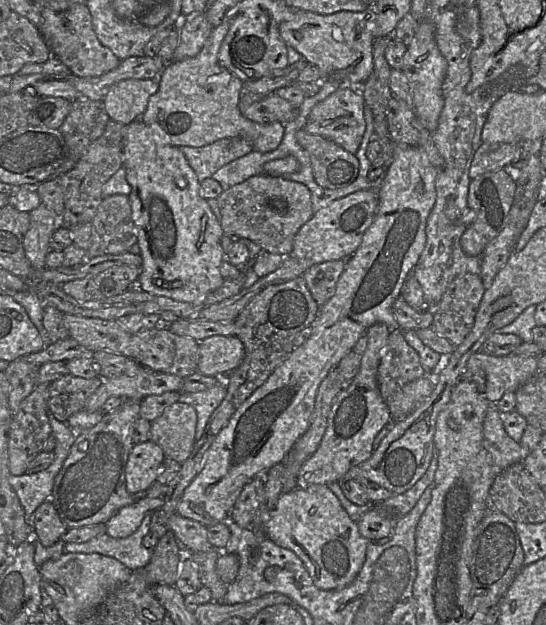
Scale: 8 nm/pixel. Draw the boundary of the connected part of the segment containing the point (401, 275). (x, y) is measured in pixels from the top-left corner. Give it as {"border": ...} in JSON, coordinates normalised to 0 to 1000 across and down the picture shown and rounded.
{"border":[[[722,232],[718,261],[711,269],[698,299],[692,304],[692,333],[685,352],[678,363],[668,370],[661,392],[648,403],[648,406],[634,416],[632,429],[615,453],[612,472],[592,490],[584,493],[584,499],[579,510],[568,520],[571,523],[570,538],[555,552],[537,558],[535,565],[527,570],[527,573],[498,595],[498,598],[491,603],[491,606],[480,618],[469,622],[469,626],[441,646],[441,650],[434,654],[429,664],[421,669],[416,680],[399,693],[377,725],[377,736],[370,754],[339,782],[332,802],[322,814],[324,822],[333,827],[361,834],[375,840],[377,843],[412,835],[414,827],[418,826],[418,822],[421,822],[421,818],[427,813],[432,800],[436,798],[445,779],[462,766],[484,760],[496,747],[518,739],[542,710],[542,707],[564,688],[570,677],[570,666],[577,653],[581,627],[588,611],[610,589],[619,586],[626,573],[647,560],[658,541],[672,531],[674,525],[687,517],[701,517],[716,530],[722,526],[733,526],[731,518],[718,501],[718,488],[725,477],[734,472],[734,462],[738,459],[738,454],[755,438],[755,434],[762,426],[769,408],[777,398],[780,389],[780,358],[799,320],[797,290],[804,274],[806,272],[799,270],[786,261],[780,250],[771,245],[771,242],[767,242],[764,237],[742,232]]]}

